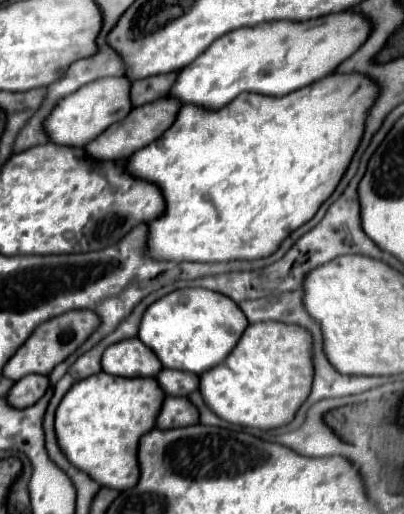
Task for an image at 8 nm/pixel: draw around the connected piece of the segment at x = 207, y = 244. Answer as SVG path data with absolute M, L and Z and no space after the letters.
M328 74L326 78L314 82L306 88L300 88L296 92L290 92L286 96L280 96L280 98L242 94L242 96L234 98L226 108L220 108L218 112L206 112L206 110L192 106L192 104L182 106L174 124L158 140L150 142L142 150L134 152L128 158L128 164L126 164L126 172L130 176L158 186L162 196L164 196L164 204L166 204L162 216L146 222L146 226L148 226L146 254L156 262L202 262L202 264L206 264L206 262L230 262L230 260L258 260L258 258L270 256L290 232L294 232L296 228L306 224L318 212L320 204L338 186L342 174L346 172L346 168L352 160L352 154L356 152L360 138L362 138L364 118L366 118L368 108L374 104L376 96L378 96L378 88L366 76L360 76L360 74L344 74L344 76L342 74Z

